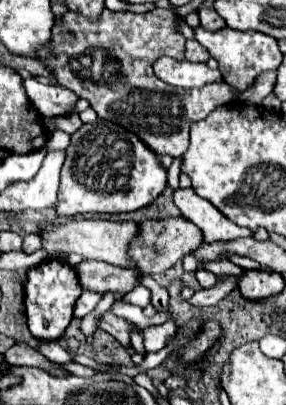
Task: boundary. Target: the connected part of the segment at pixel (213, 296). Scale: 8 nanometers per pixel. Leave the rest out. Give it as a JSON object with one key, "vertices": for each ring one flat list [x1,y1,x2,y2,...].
{"vertices":[[226,276,214,288,194,292,194,296,188,300,188,304,190,306,212,306,212,304,218,304,226,294,230,294,232,288,236,288,236,282,238,282,236,276]]}

